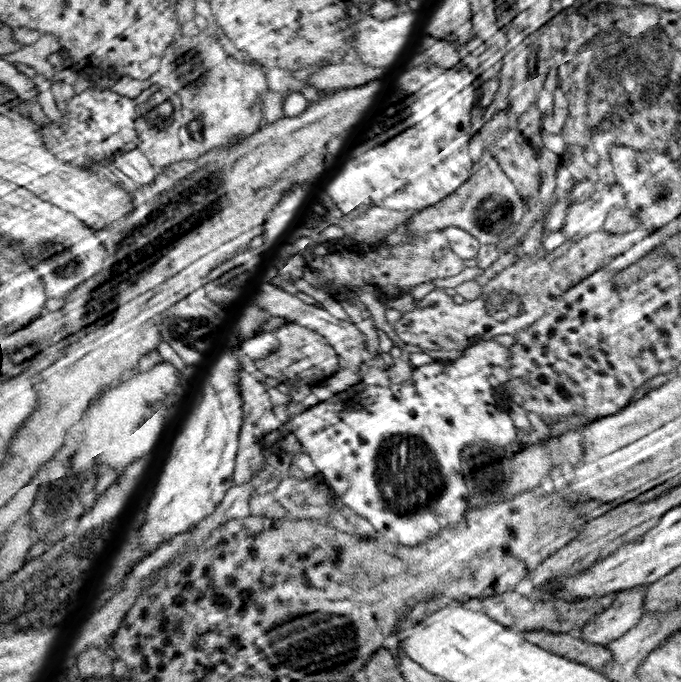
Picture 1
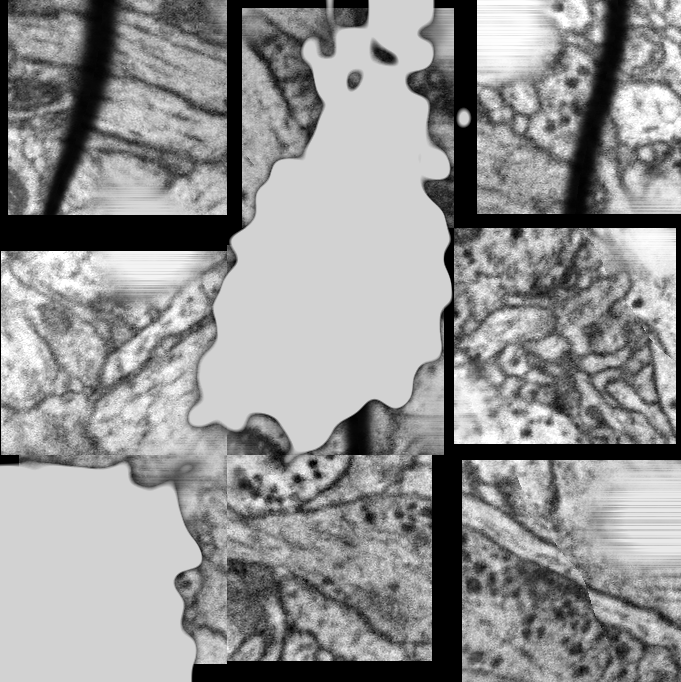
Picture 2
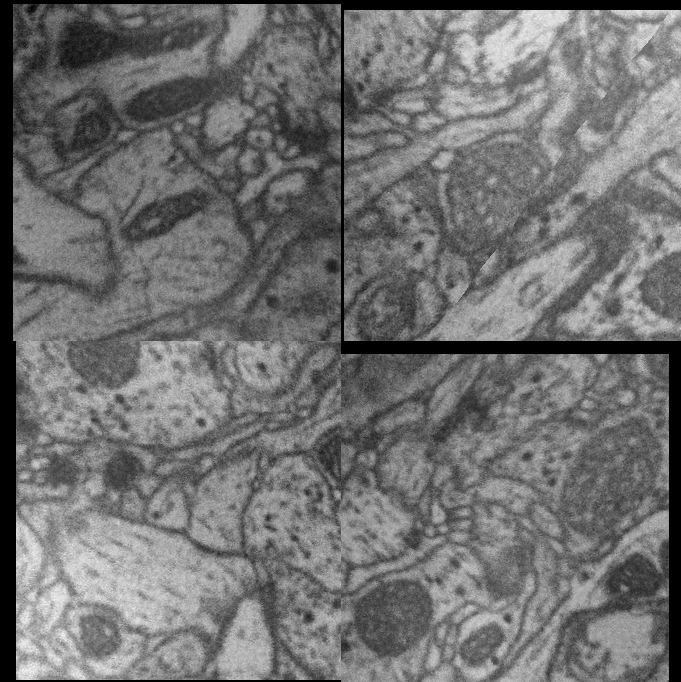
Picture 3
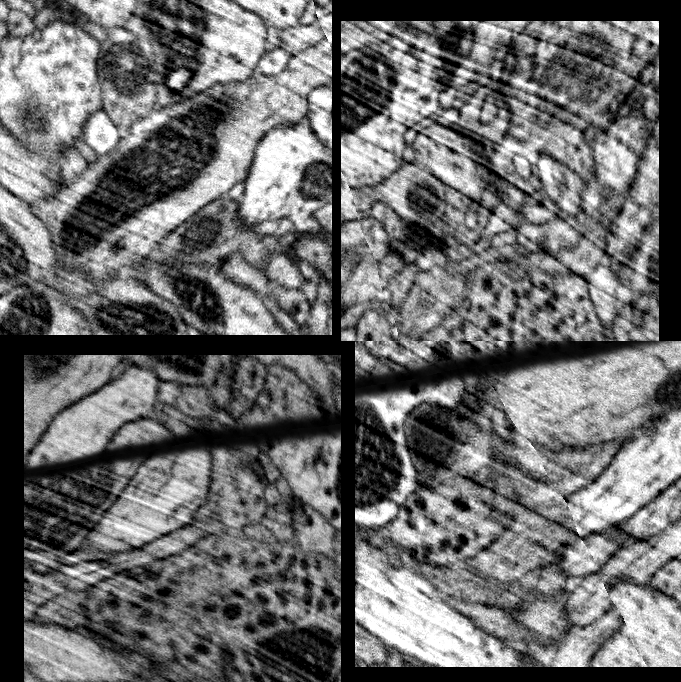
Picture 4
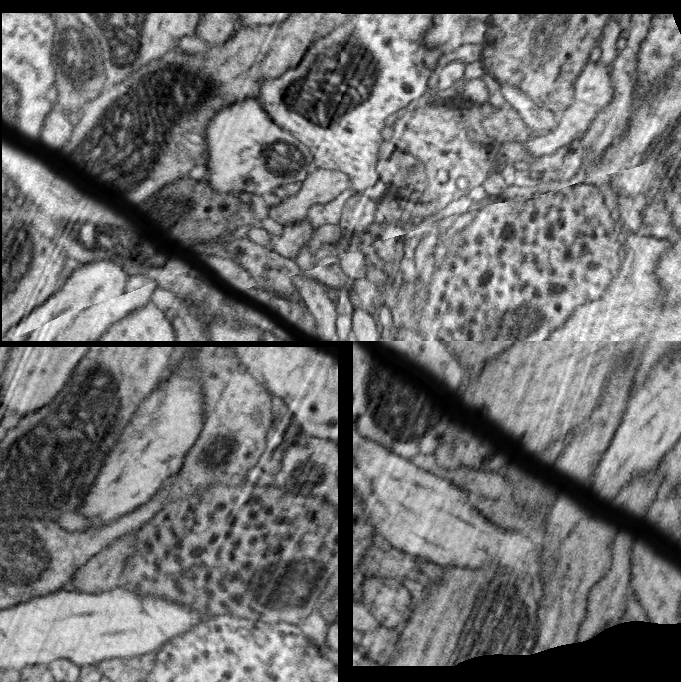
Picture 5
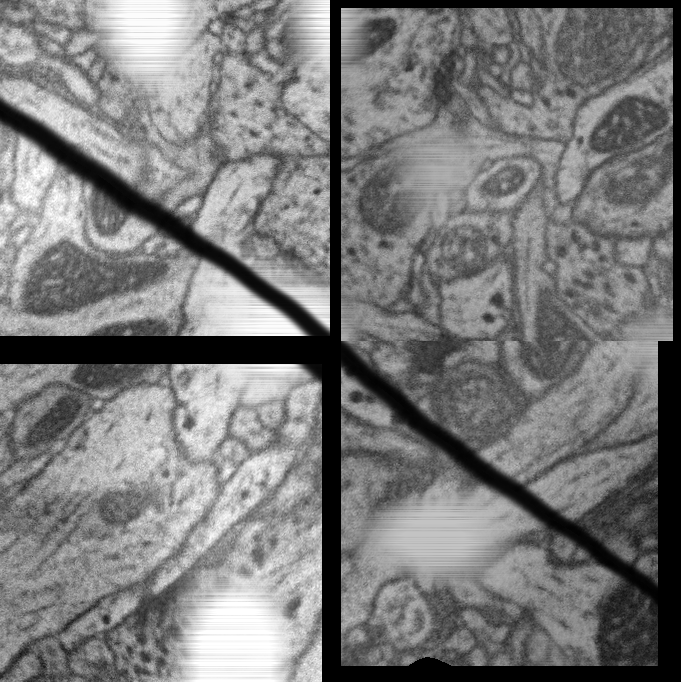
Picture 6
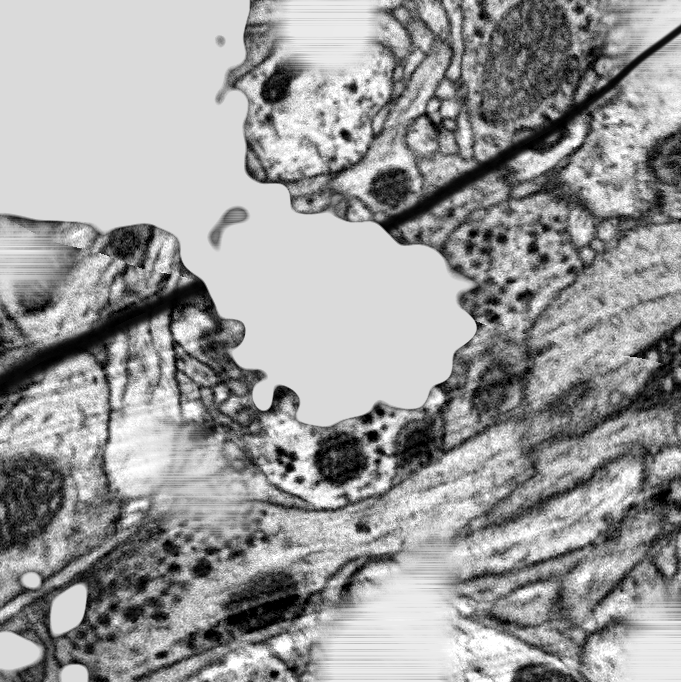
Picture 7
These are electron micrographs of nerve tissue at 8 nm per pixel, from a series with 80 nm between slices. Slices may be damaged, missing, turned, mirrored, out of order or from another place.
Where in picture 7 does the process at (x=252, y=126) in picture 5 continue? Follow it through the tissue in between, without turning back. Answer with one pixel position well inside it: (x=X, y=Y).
(x=144, y=384)

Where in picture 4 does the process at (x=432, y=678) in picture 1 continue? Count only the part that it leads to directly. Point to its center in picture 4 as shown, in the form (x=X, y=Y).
(x=359, y=642)

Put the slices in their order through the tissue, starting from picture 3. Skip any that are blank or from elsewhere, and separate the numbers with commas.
3, 6, 2, 7, 1, 4, 5

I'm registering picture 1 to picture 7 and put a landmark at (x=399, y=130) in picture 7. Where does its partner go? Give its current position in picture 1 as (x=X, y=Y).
(x=498, y=154)

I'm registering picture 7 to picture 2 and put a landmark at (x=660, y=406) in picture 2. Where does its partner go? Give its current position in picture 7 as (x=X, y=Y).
(x=185, y=418)

